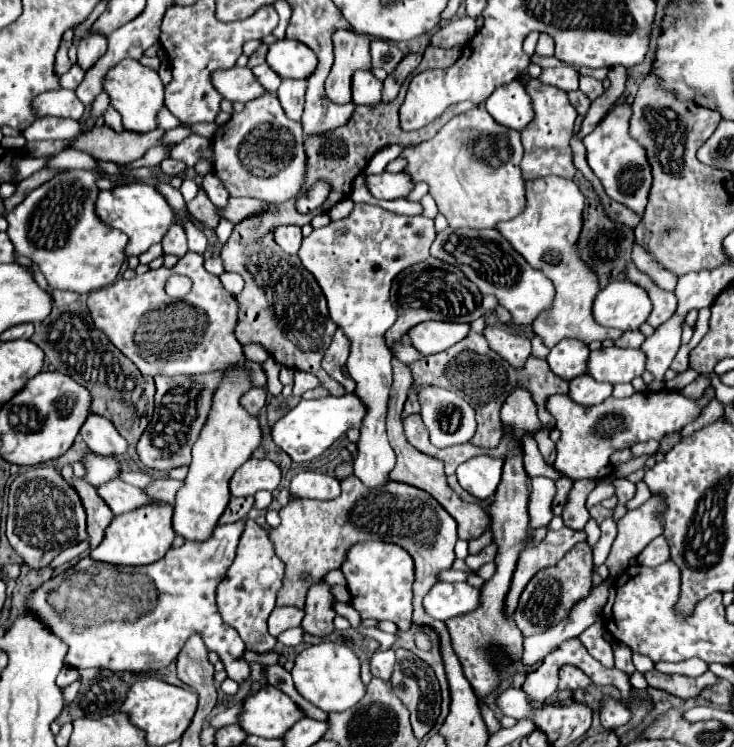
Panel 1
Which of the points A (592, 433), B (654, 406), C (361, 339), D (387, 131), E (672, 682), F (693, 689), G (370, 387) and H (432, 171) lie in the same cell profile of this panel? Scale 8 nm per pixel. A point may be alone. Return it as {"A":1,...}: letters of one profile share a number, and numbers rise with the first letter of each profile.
{"A":1,"B":1,"C":2,"D":3,"E":4,"F":4,"G":2,"H":5}

